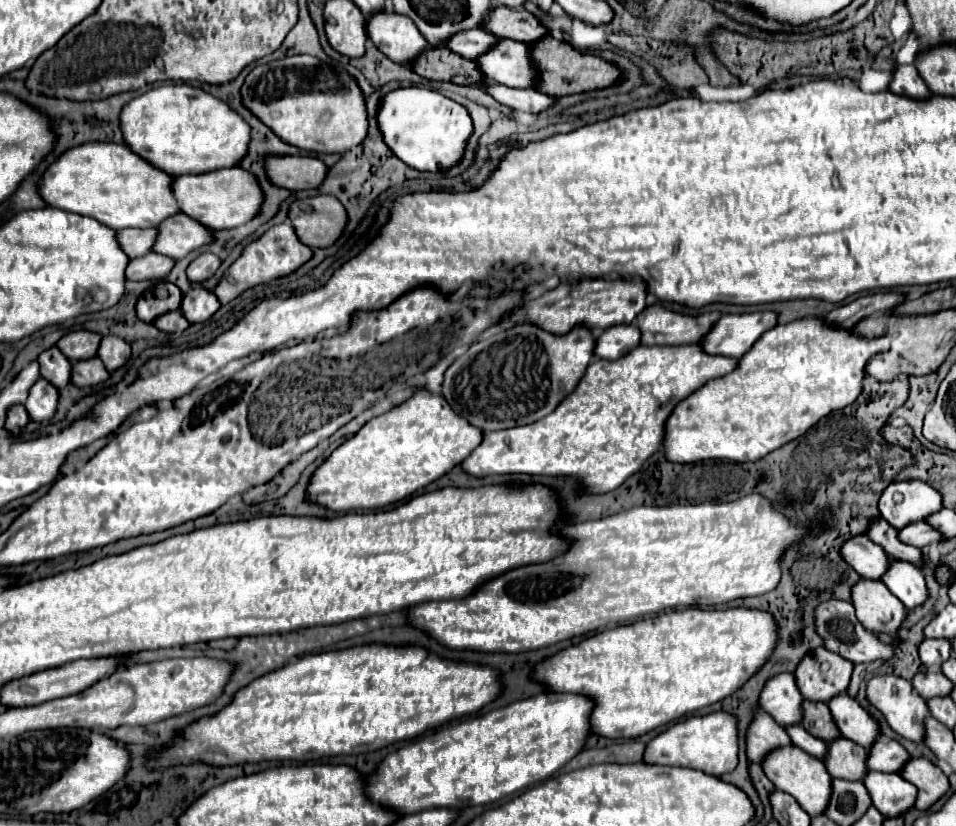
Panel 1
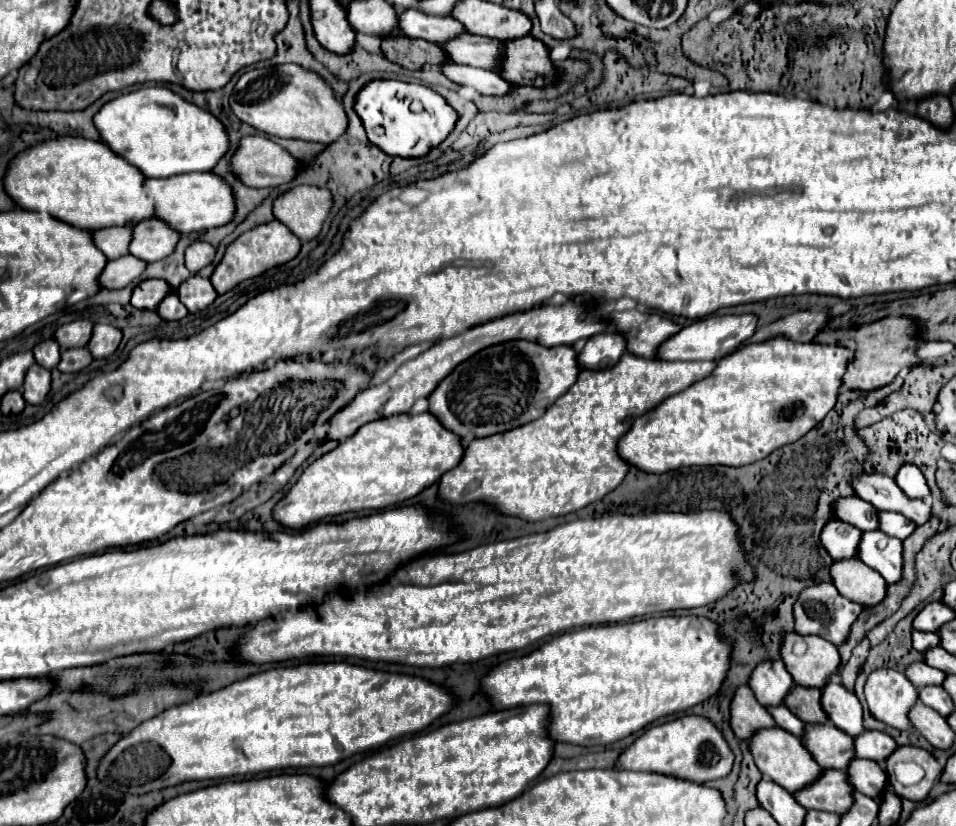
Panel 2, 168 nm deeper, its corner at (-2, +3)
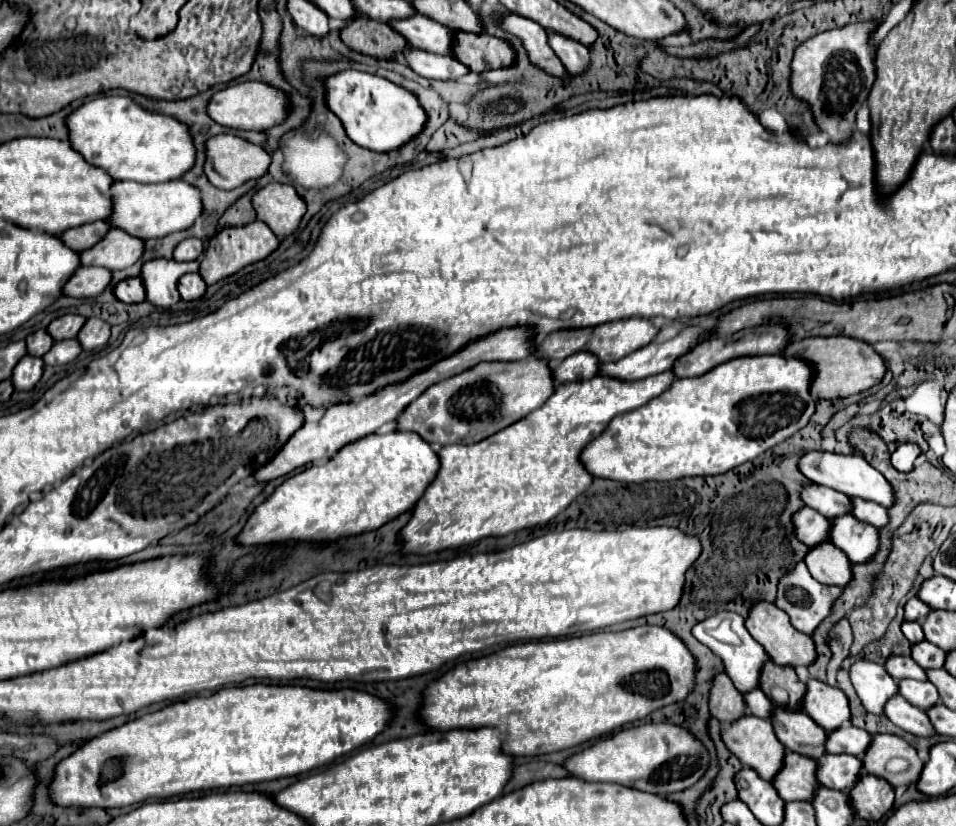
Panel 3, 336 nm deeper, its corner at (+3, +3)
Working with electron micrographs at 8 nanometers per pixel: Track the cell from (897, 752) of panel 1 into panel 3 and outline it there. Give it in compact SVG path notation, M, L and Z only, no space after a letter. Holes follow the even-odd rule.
M841 725L827 737L827 753L849 753L855 757L863 757L871 747L871 739L873 737L859 727Z

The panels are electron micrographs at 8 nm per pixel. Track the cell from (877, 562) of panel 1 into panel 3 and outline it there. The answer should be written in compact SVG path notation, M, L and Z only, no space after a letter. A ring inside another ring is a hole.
M809 507L803 509L803 513L795 513L795 531L799 533L799 539L809 547L817 547L821 543L831 541L831 521L827 521L821 513Z

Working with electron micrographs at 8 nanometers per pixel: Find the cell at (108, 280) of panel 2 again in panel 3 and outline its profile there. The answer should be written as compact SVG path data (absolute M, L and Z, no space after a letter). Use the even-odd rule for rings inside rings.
M81 267L65 285L65 295L97 297L111 283L111 271L105 267Z

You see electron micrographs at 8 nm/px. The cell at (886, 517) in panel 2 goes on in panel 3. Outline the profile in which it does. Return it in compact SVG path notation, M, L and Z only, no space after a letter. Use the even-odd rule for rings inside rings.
M851 497L851 501L853 501L853 515L859 521L869 523L877 529L881 529L889 523L889 513L881 505L875 505L871 501L863 501L863 499L857 499L857 497Z

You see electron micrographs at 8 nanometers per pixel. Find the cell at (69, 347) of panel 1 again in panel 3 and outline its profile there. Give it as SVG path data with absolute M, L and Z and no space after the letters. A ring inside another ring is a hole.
M65 315L65 317L59 317L59 319L51 321L51 325L47 327L47 333L55 341L75 339L83 325L85 325L85 317L81 317L81 315Z

